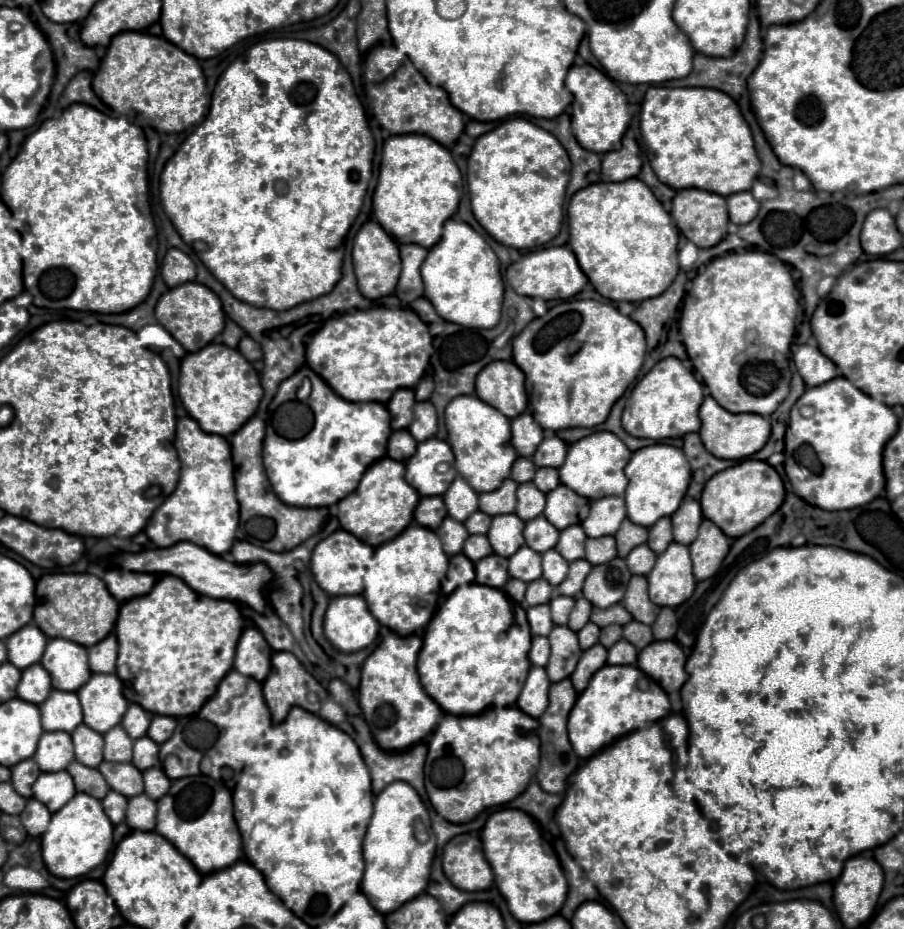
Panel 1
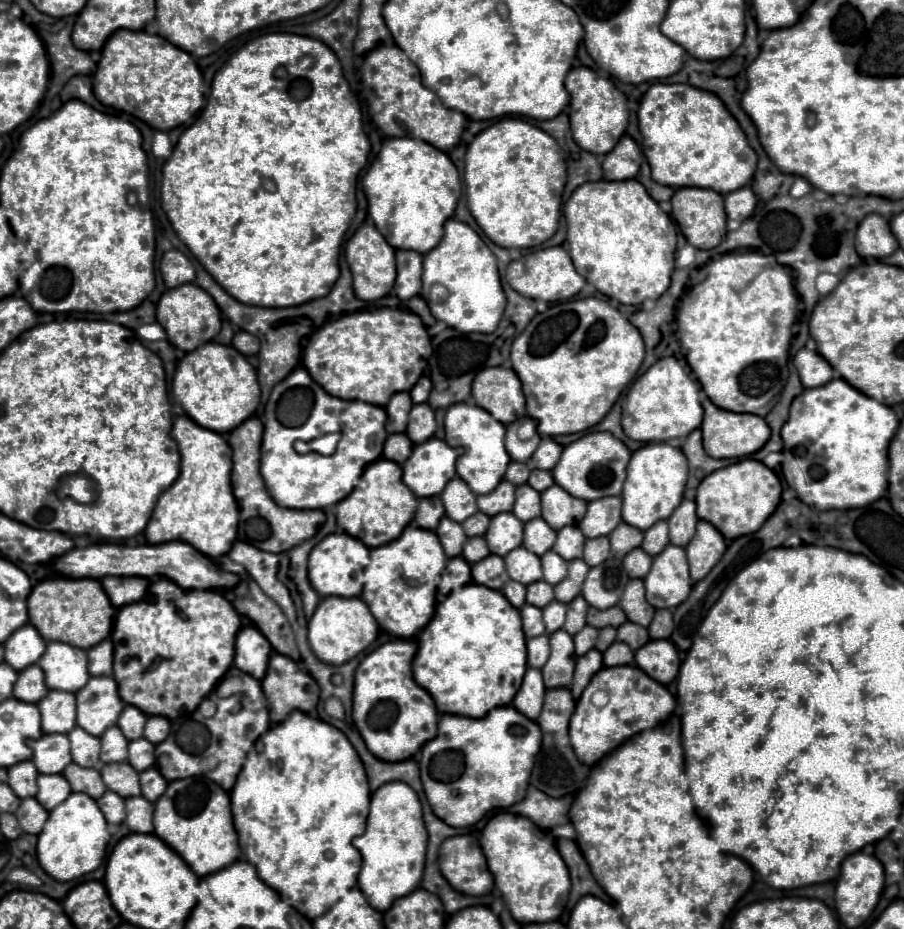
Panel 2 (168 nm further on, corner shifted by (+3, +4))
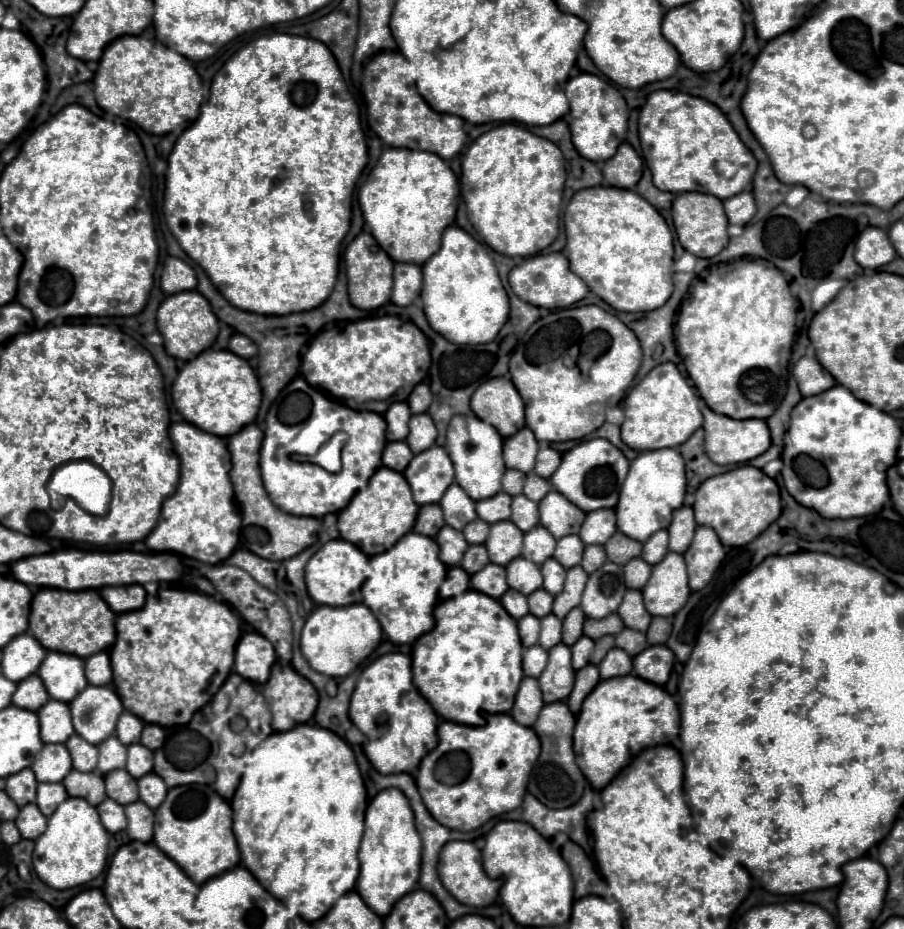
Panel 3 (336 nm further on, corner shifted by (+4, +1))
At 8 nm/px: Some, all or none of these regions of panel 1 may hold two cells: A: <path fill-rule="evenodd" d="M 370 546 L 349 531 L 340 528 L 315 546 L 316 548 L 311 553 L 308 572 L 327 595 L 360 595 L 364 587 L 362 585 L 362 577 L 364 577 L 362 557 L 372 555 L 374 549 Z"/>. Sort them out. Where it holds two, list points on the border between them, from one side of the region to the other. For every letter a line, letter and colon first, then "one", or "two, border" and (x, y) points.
A: one

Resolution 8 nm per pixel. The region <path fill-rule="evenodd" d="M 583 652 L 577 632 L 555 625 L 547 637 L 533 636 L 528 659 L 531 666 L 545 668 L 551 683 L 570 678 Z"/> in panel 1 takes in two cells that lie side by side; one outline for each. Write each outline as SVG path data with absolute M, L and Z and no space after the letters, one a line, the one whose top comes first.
M555 625L547 635L551 653L545 671L551 683L570 678L583 654L577 632L567 626Z
M533 636L531 639L531 649L528 652L528 659L531 666L546 668L549 663L551 648L547 637Z

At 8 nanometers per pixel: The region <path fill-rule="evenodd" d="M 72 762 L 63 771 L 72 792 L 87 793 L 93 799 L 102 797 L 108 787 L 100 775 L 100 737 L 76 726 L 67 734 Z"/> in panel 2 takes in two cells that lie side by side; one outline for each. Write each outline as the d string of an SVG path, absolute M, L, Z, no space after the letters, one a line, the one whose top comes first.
M76 726L67 734L70 741L72 762L81 767L100 768L100 737L87 733L85 729Z
M71 762L67 764L62 774L67 779L72 792L87 793L93 799L99 799L108 791L98 768L81 767Z

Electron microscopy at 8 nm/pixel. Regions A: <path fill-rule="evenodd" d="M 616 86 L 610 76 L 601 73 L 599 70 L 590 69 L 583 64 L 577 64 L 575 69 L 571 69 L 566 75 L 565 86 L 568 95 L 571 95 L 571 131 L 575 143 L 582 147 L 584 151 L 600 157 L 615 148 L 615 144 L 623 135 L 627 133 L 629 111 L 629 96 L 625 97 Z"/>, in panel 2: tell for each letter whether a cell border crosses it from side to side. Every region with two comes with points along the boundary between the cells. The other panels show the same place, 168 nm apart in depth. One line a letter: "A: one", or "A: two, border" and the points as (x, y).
A: one

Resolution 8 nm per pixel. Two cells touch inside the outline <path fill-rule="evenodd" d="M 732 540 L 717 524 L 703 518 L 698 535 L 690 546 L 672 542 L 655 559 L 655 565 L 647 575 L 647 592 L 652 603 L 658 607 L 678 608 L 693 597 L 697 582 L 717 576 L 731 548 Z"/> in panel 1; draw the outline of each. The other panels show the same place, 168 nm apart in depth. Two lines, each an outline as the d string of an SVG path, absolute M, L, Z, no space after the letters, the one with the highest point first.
M703 518L698 535L689 546L690 558L693 565L693 575L696 582L717 576L731 548L732 540L717 524Z
M670 543L647 575L650 600L661 608L682 607L693 597L696 584L689 546L681 543Z

